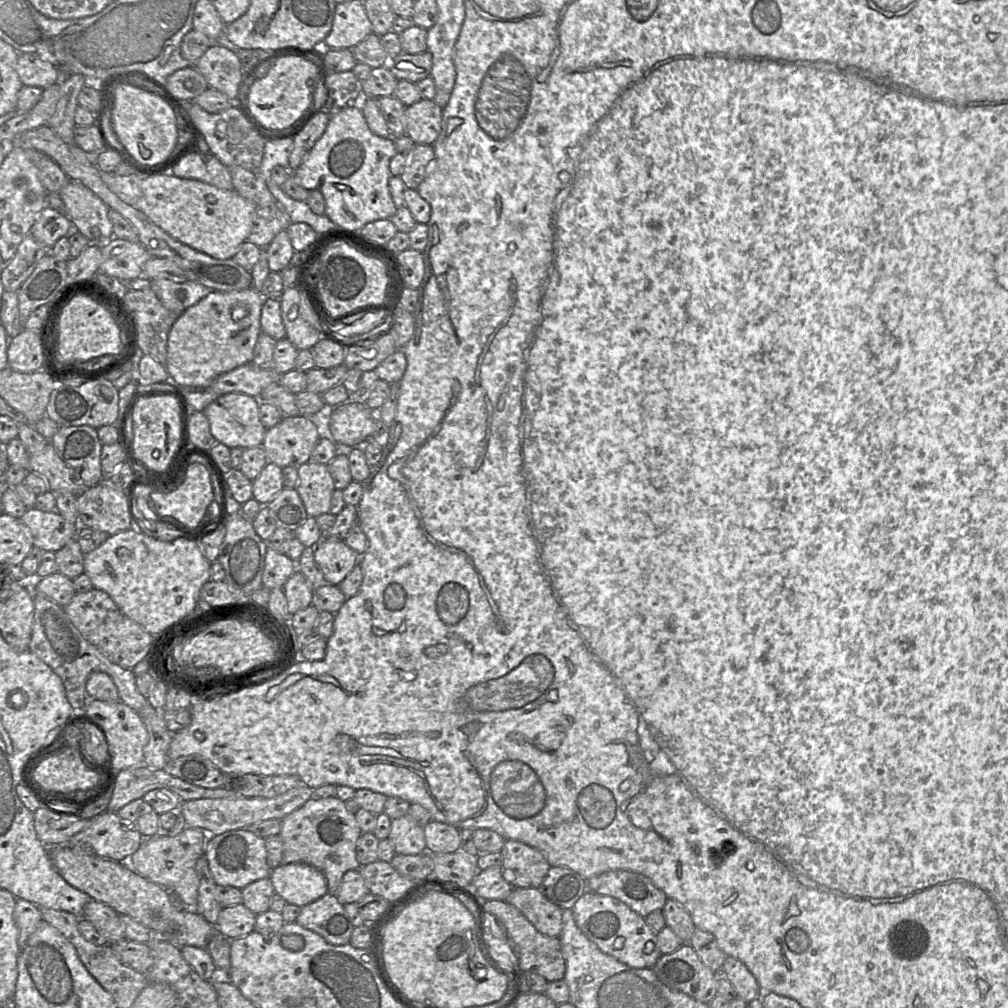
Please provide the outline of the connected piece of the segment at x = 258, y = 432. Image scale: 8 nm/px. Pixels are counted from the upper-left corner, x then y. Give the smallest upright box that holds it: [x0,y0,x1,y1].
[202,393,266,448]

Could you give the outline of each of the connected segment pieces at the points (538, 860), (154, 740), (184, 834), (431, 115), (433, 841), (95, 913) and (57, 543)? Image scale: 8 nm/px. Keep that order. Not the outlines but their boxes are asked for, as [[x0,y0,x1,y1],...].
[[500,839,550,888],[139,702,173,769],[132,828,213,907],[403,98,442,145],[424,820,461,854],[82,899,125,944],[20,508,79,551]]

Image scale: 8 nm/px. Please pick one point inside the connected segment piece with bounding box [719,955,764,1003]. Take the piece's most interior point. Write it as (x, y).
(747, 987)

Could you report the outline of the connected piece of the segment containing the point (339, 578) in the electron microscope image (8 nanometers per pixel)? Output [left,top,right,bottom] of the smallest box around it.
[314,538,360,586]

